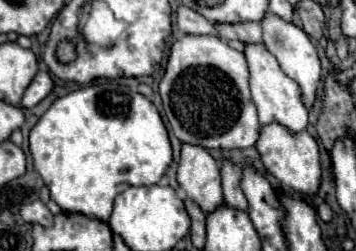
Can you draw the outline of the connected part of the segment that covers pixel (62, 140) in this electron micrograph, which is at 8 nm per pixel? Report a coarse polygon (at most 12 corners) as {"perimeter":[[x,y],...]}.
{"perimeter":[[125,85],[59,97],[29,133],[65,213],[173,161],[157,107]]}

